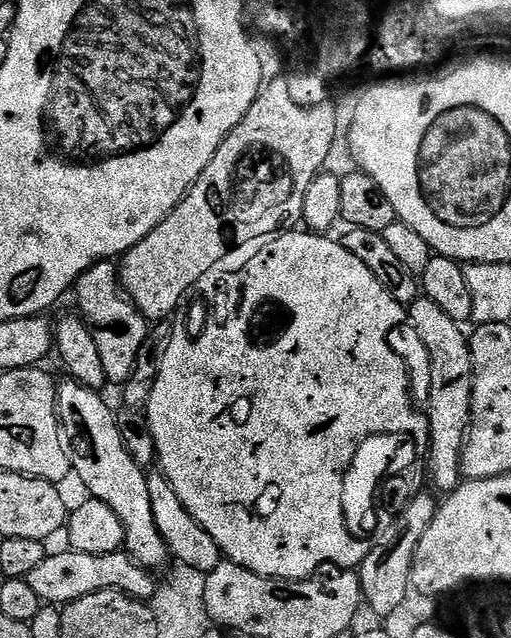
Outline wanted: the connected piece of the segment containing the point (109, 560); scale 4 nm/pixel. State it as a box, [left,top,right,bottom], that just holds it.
[26,548,157,608]

